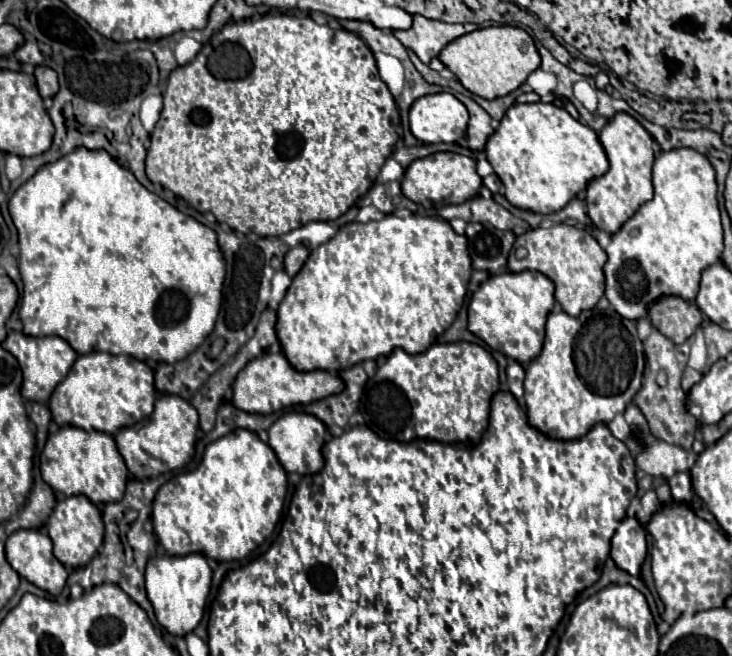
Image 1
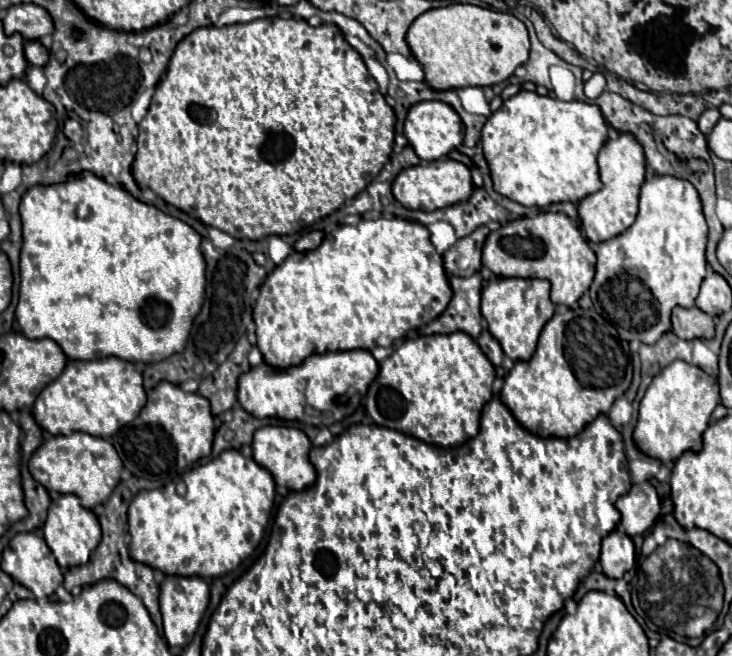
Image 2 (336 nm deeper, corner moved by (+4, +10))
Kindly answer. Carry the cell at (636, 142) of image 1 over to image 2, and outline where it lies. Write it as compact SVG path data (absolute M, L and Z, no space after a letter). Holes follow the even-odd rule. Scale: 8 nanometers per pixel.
M620 132L616 140L608 140L598 156L602 188L596 194L588 194L578 204L578 216L582 220L582 230L592 242L604 242L622 234L638 214L638 194L646 174L646 158L642 144L630 132Z

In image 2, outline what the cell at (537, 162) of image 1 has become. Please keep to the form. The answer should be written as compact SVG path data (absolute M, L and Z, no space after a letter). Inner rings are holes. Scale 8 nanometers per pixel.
M522 90L488 116L480 140L498 194L522 206L548 206L554 202L576 204L600 190L598 152L606 138L606 120L596 104L562 102Z

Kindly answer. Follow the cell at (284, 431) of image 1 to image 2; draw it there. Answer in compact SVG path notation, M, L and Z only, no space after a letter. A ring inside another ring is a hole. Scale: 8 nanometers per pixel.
M264 426L264 428L256 430L252 448L254 448L254 460L260 462L260 466L264 466L266 470L270 470L276 484L288 486L290 490L302 490L310 484L314 484L316 470L314 470L312 462L308 458L312 442L308 440L308 436L300 428L294 428L294 426Z

